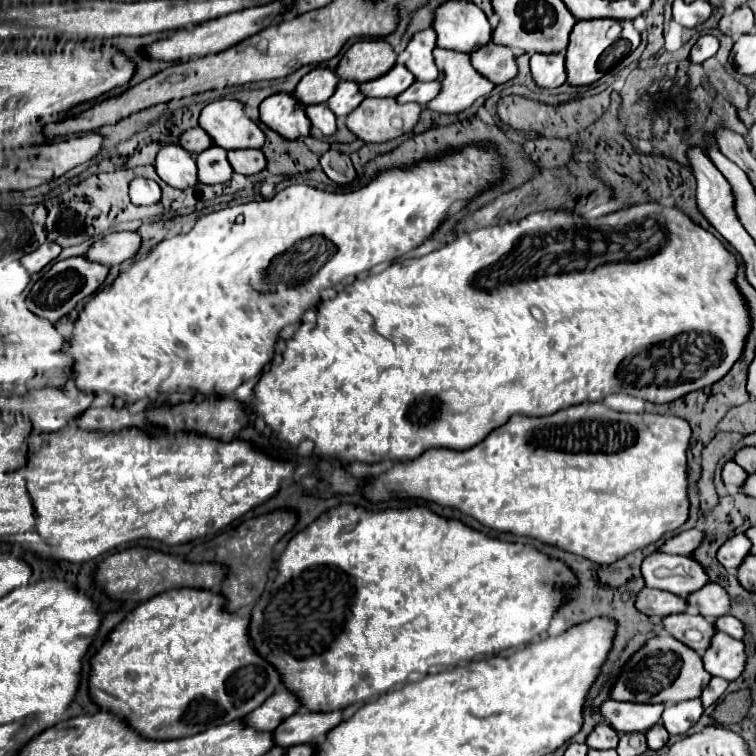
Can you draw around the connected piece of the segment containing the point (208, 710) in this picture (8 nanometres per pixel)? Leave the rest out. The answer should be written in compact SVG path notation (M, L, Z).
M173 588L141 602L93 656L89 676L91 698L101 708L121 714L139 734L151 740L185 738L251 714L275 694L283 680L277 668L261 660L255 648L251 648L247 640L247 620L251 616L223 612L223 604L227 600L219 592L199 592L199 588Z

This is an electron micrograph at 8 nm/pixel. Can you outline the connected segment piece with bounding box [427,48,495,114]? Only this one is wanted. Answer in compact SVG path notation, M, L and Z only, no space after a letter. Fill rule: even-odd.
M435 48L433 56L441 72L443 90L435 100L427 104L427 108L443 114L463 112L471 108L477 98L483 98L483 96L487 98L495 88L491 80L487 80L485 76L475 72L475 68L471 68L469 54Z

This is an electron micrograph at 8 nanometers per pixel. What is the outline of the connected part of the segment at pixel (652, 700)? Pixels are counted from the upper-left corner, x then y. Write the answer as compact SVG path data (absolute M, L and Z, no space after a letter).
M659 630L655 638L651 638L641 652L637 652L629 668L625 668L623 674L623 686L621 678L613 688L613 700L625 700L625 702L643 702L643 704L677 704L683 700L699 698L703 688L709 686L711 674L703 666L703 658L693 652L693 648L687 648L683 642L675 640L669 632Z

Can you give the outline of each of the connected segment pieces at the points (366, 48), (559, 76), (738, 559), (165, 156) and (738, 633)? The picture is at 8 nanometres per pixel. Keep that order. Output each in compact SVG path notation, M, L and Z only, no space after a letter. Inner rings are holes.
M359 40L341 58L337 76L361 84L383 76L395 62L397 52L385 40Z
M533 54L531 74L539 88L557 88L565 82L565 58L561 54Z
M737 534L719 548L717 560L727 568L727 572L735 574L735 568L739 568L739 564L743 564L743 560L747 558L749 552L751 552L751 540L747 540L745 534Z
M181 144L163 146L157 154L155 170L163 182L179 190L197 184L195 156L191 152L185 152Z
M731 614L721 616L715 626L717 626L717 630L727 632L729 636L733 636L737 640L743 640L743 636L745 636L745 626L739 620L735 620L735 616L731 616Z

